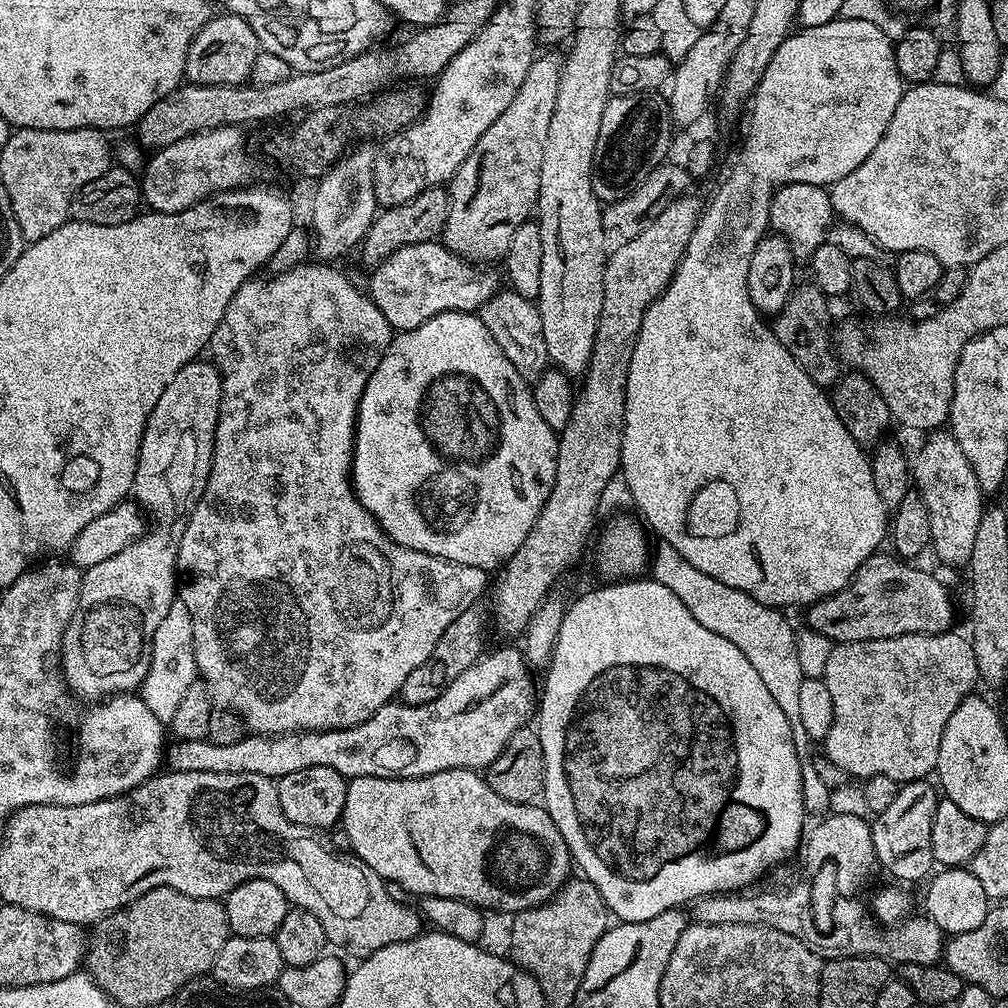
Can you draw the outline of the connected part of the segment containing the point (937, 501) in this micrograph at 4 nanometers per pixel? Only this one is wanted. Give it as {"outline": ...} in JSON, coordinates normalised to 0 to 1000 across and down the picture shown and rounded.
{"outline":[[[929,427],[922,433],[925,434],[914,442],[909,456],[907,452],[903,467],[908,487],[917,493],[917,501],[923,510],[923,544],[926,549],[929,547],[931,555],[956,562],[963,553],[966,530],[978,505],[978,492],[970,482],[970,474],[966,474],[962,458],[958,458],[958,450],[954,450],[954,442],[950,442],[943,428]]]}

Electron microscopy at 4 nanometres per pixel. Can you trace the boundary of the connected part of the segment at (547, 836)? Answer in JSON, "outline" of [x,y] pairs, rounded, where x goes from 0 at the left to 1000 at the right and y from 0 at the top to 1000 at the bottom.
{"outline":[[[451,762],[438,764],[435,768],[426,770],[406,770],[404,772],[379,772],[378,770],[351,770],[345,774],[343,784],[343,800],[339,811],[341,825],[345,828],[345,837],[350,841],[352,852],[357,853],[367,863],[371,863],[384,876],[393,876],[402,886],[410,885],[413,891],[434,889],[435,891],[448,891],[463,893],[477,903],[489,901],[492,905],[511,907],[519,905],[521,901],[530,901],[541,897],[547,889],[551,889],[563,876],[569,865],[569,854],[564,845],[554,819],[550,819],[550,812],[546,812],[543,802],[535,797],[515,798],[500,794],[498,788],[490,788],[486,784],[483,773],[475,765],[467,762]]]}

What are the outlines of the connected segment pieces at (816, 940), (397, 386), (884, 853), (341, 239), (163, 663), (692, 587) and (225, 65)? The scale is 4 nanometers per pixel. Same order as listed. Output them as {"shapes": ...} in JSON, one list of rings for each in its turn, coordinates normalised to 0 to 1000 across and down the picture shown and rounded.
{"shapes":[[[[802,875],[790,877],[779,885],[752,885],[748,889],[742,887],[711,887],[696,889],[685,901],[685,909],[689,916],[703,917],[704,919],[764,919],[768,923],[776,923],[776,927],[784,927],[784,931],[792,931],[801,940],[818,953],[830,952],[836,948],[870,948],[884,954],[886,957],[910,956],[923,958],[934,955],[938,936],[938,927],[920,908],[909,907],[897,913],[894,917],[874,919],[863,908],[862,902],[852,897],[849,891],[833,891],[829,894],[826,903],[826,921],[821,926],[815,926],[808,917],[805,907],[805,879]]],[[[439,310],[419,319],[419,323],[411,327],[390,332],[379,359],[375,359],[371,371],[367,371],[357,396],[357,406],[353,409],[353,438],[349,442],[347,473],[349,487],[353,489],[357,501],[369,511],[369,515],[392,540],[398,540],[412,548],[421,548],[424,552],[434,552],[436,556],[444,556],[448,560],[492,565],[512,549],[518,538],[522,538],[522,530],[526,530],[550,482],[553,436],[553,430],[538,415],[525,378],[520,377],[514,367],[510,367],[506,355],[498,351],[498,343],[490,339],[490,331],[482,327],[475,313],[467,310]]],[[[920,773],[894,777],[889,783],[887,796],[883,796],[883,800],[879,800],[879,804],[875,804],[864,814],[870,858],[874,862],[877,860],[889,872],[886,874],[901,875],[897,873],[913,872],[916,874],[926,864],[923,823],[927,823],[927,804],[931,786],[921,777]]],[[[348,153],[333,160],[316,176],[313,191],[310,194],[310,226],[312,250],[318,259],[333,260],[349,245],[356,243],[375,213],[373,193],[367,185],[353,187],[353,159]]],[[[172,597],[165,613],[157,621],[157,625],[149,636],[149,650],[146,652],[147,667],[143,670],[143,677],[137,684],[137,689],[143,699],[159,714],[170,716],[173,704],[177,704],[177,696],[190,679],[195,678],[194,650],[190,640],[190,614],[185,601]]],[[[658,538],[652,539],[645,552],[646,574],[657,577],[661,585],[666,585],[677,596],[677,601],[700,621],[700,625],[708,625],[708,629],[728,637],[744,661],[752,665],[760,685],[767,689],[768,696],[772,697],[780,714],[784,716],[788,732],[790,747],[794,750],[794,767],[796,768],[797,800],[799,807],[807,812],[816,811],[823,803],[824,783],[815,776],[812,764],[808,762],[808,752],[802,748],[806,735],[797,723],[793,711],[793,682],[799,675],[794,665],[792,650],[790,648],[790,625],[780,615],[781,611],[771,603],[762,602],[740,589],[736,585],[728,585],[728,581],[720,581],[720,577],[712,577],[712,573],[704,573],[704,569],[696,569],[692,562],[685,562],[669,542]]],[[[229,14],[211,15],[209,20],[196,30],[196,34],[188,42],[188,50],[185,54],[183,74],[188,83],[203,83],[204,85],[224,85],[240,83],[249,76],[252,62],[259,59],[260,49],[252,30],[238,16]]]]}

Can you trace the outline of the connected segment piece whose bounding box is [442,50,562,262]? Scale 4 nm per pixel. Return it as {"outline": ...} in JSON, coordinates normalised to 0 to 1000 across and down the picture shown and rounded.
{"outline":[[[544,50],[541,56],[540,53],[533,55],[532,59],[528,61],[526,69],[522,69],[522,77],[518,77],[518,85],[514,85],[514,93],[510,93],[510,101],[506,101],[506,105],[502,105],[500,112],[490,121],[490,125],[486,125],[486,129],[482,129],[482,133],[478,133],[478,137],[474,137],[470,149],[466,149],[462,161],[458,161],[458,165],[454,165],[454,169],[449,173],[446,182],[443,184],[444,215],[440,221],[438,240],[447,250],[459,254],[462,258],[469,260],[484,260],[480,258],[495,259],[502,252],[502,248],[506,248],[506,240],[510,236],[510,228],[514,228],[514,224],[525,221],[527,214],[524,213],[529,213],[532,197],[534,196],[536,174],[538,173],[538,149],[542,149],[542,129],[546,129],[546,117],[550,117],[550,101],[554,101],[554,83],[558,68],[557,57],[552,57],[548,52],[551,51]]]}

